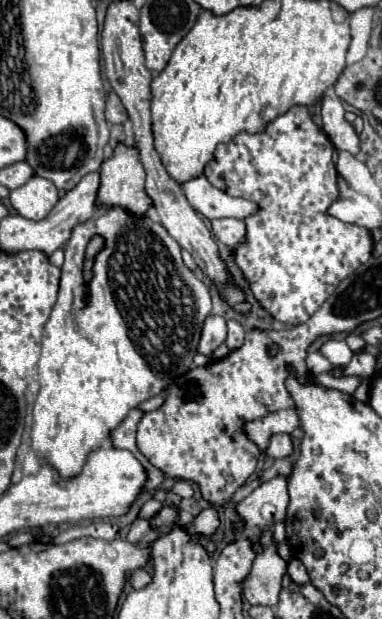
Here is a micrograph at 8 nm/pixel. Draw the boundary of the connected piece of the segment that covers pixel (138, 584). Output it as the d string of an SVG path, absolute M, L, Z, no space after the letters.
M134 570L128 574L128 580L132 588L144 588L150 582L150 574L146 570Z

